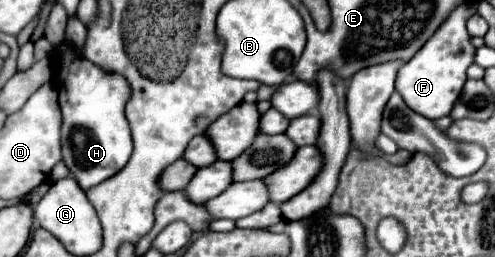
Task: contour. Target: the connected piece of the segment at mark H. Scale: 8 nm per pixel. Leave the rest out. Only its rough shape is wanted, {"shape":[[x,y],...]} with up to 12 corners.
{"shape":[[54,54],[62,160],[82,190],[132,154],[130,84]]}

